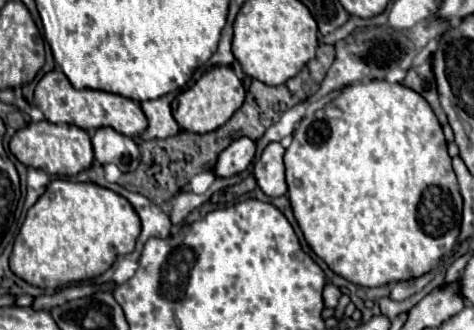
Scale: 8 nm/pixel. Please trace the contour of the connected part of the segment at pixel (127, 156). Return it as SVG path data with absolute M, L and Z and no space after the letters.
M100 127L92 137L92 147L94 157L102 165L114 163L122 173L134 171L142 159L138 145L130 137L114 131L112 127Z

